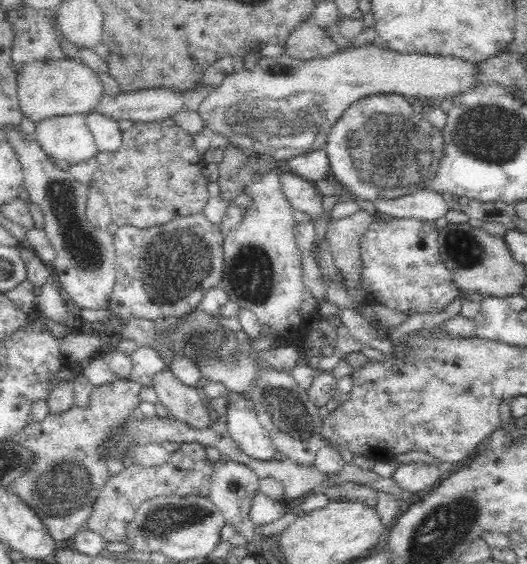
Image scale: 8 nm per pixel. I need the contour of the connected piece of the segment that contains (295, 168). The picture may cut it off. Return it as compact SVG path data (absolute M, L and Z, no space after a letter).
M314 150L308 154L299 154L287 158L281 163L282 169L305 178L311 182L317 182L330 177L329 158L325 150Z

